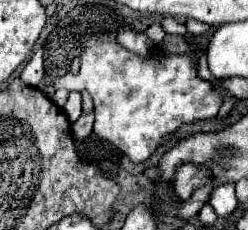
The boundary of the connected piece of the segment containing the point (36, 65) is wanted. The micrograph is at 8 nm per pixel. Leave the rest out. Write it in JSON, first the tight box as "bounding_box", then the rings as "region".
{"bounding_box":[21,48,43,86],"region":[[[39,48],[33,58],[29,60],[29,64],[23,68],[21,72],[21,80],[25,84],[31,84],[31,86],[37,86],[43,78],[43,48]]]}

